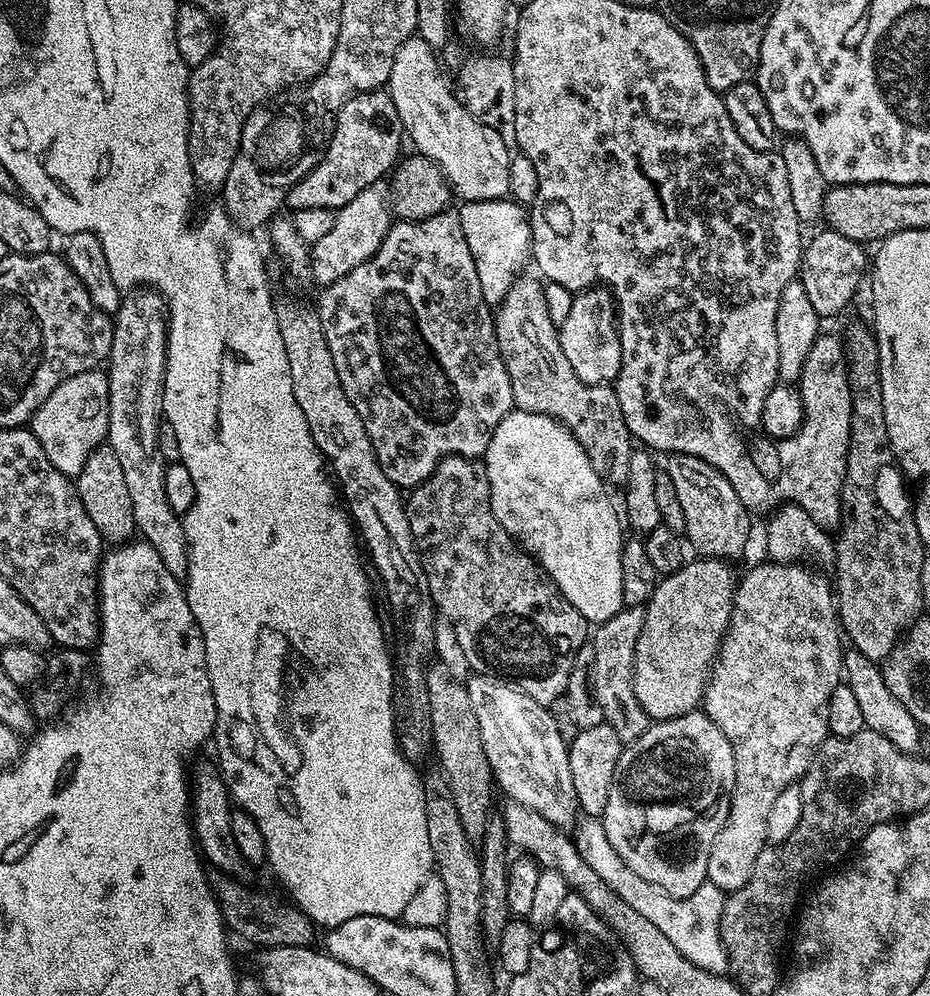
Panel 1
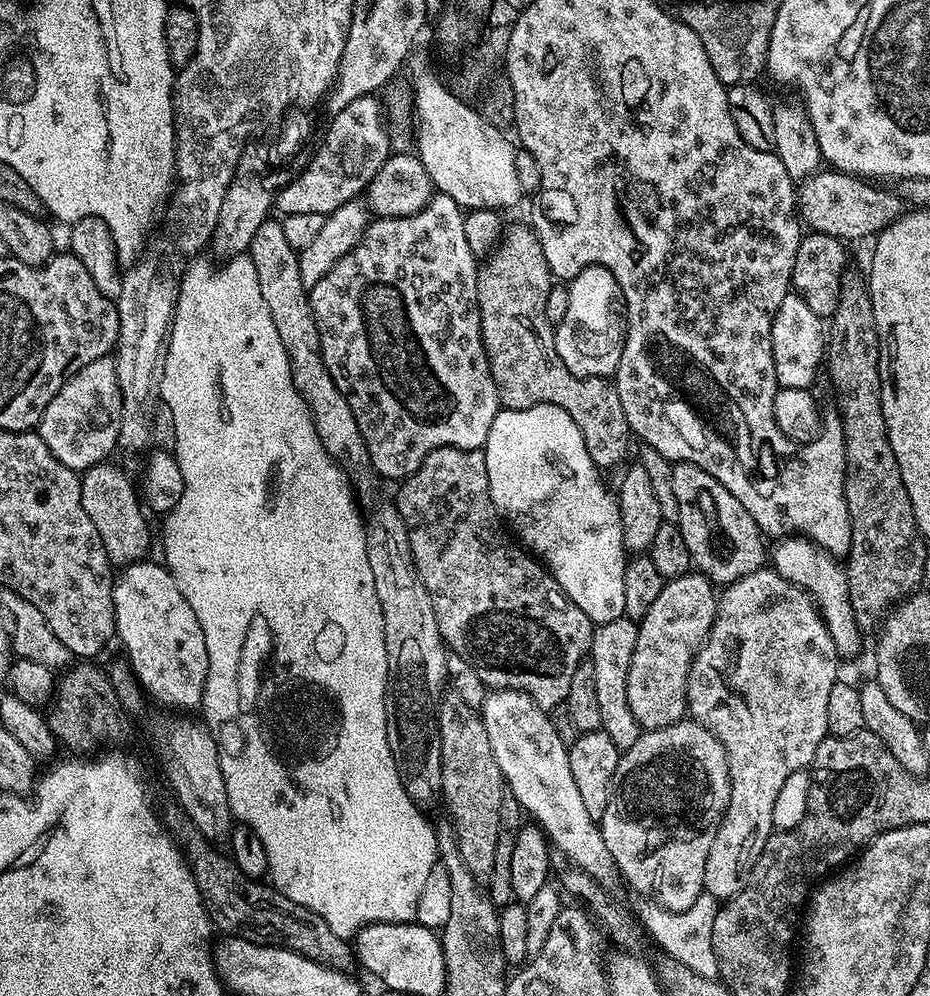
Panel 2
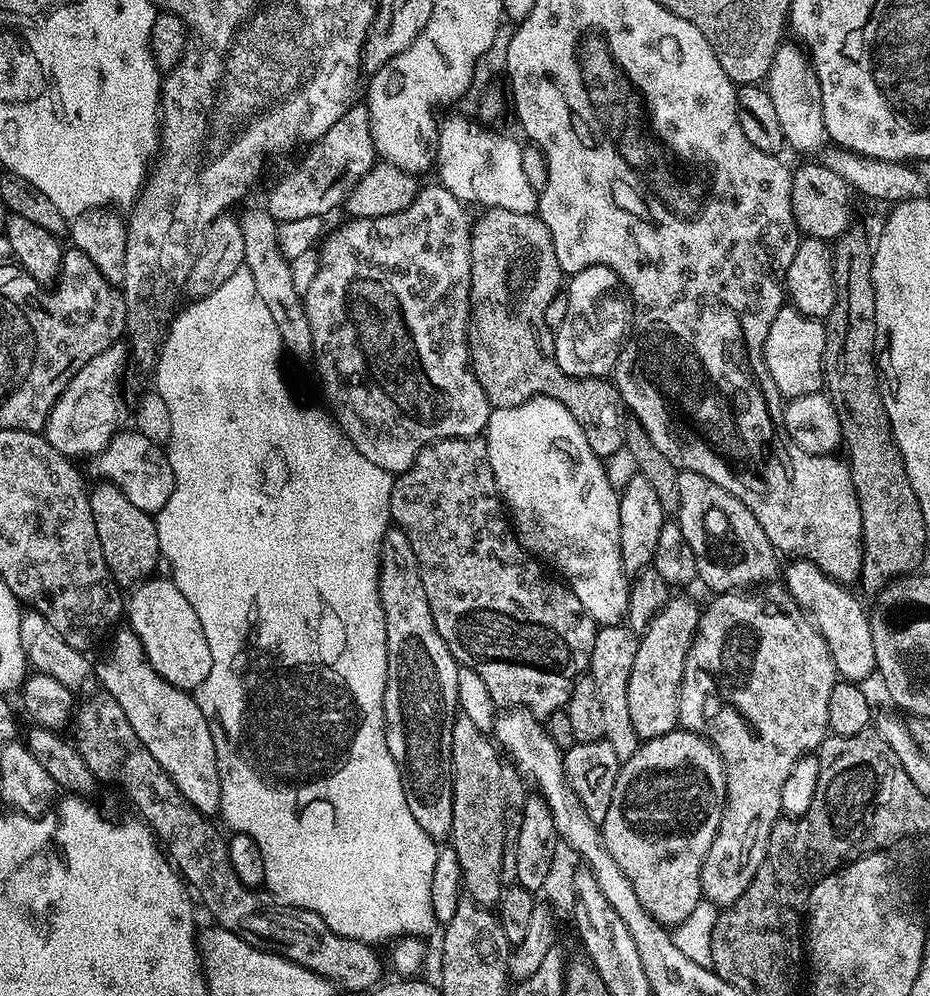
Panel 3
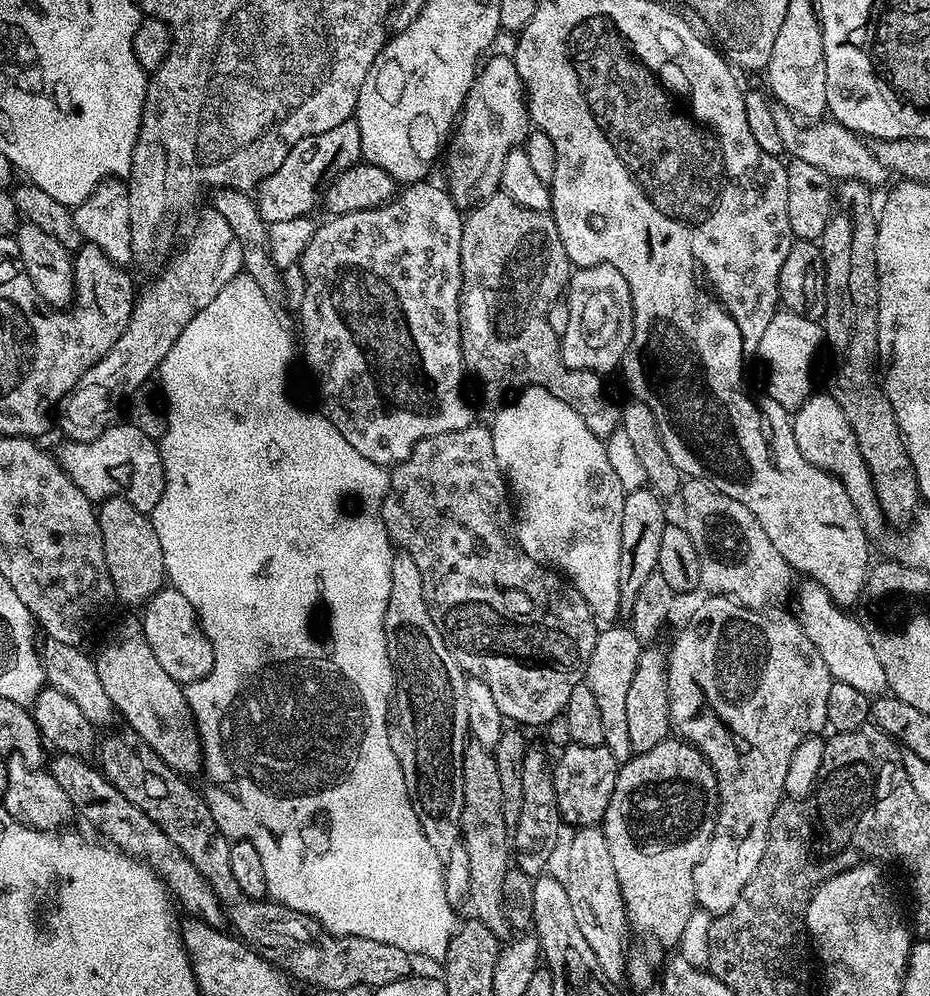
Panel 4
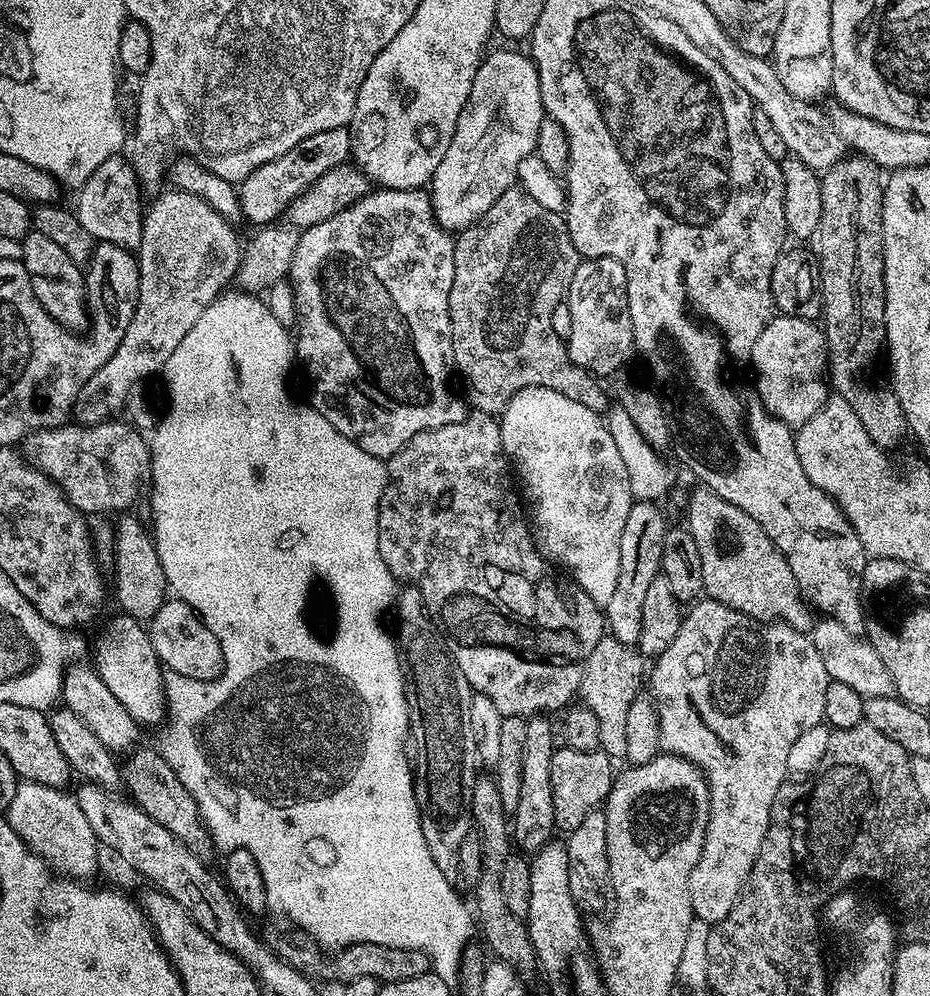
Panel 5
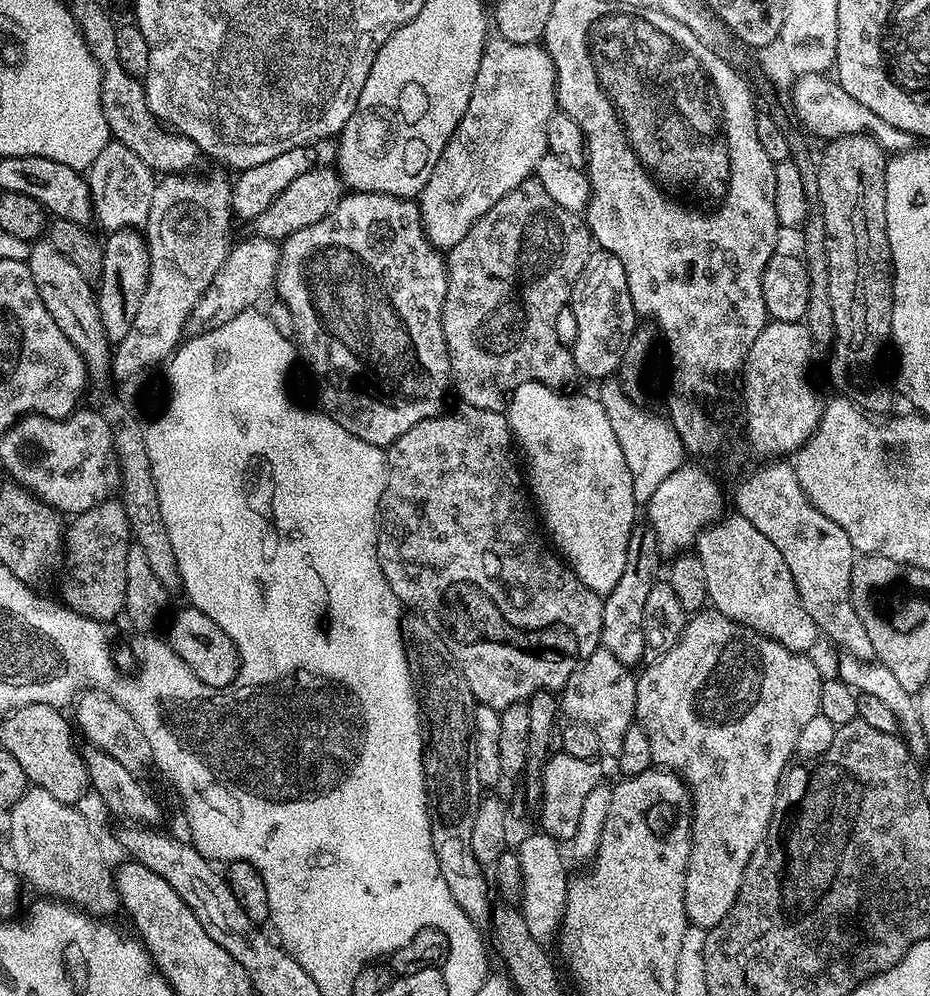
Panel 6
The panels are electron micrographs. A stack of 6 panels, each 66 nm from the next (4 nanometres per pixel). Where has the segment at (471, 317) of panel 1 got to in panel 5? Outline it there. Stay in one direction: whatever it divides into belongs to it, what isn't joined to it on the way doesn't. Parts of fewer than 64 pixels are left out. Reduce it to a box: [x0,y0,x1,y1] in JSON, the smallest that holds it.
[290,188,470,461]

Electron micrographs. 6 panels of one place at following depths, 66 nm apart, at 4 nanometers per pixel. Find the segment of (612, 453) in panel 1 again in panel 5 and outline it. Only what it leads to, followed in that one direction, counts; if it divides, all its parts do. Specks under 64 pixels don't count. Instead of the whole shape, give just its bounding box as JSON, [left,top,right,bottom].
[450,186,610,414]

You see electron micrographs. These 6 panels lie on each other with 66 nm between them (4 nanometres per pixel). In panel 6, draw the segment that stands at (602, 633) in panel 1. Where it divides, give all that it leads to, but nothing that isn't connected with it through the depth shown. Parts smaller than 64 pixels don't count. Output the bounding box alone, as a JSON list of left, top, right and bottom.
[559,646,637,758]

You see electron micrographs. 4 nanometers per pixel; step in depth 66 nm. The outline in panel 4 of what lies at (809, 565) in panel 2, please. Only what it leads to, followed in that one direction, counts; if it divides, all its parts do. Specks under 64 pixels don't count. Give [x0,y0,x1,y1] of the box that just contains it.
[794,579,888,694]

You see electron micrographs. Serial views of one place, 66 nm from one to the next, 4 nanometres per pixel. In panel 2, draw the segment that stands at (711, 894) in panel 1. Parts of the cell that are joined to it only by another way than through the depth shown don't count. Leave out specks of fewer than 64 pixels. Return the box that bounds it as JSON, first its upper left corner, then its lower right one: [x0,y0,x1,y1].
[634,894,720,980]

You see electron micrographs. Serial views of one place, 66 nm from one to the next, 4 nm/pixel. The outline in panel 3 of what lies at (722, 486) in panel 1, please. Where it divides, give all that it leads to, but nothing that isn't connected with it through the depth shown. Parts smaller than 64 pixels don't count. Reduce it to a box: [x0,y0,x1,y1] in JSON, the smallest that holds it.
[678,471,778,593]

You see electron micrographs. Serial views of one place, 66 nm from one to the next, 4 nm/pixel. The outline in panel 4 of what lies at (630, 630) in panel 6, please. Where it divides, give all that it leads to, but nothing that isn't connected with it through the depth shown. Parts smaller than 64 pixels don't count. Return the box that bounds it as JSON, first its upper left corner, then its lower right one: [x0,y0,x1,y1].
[618,486,666,609]

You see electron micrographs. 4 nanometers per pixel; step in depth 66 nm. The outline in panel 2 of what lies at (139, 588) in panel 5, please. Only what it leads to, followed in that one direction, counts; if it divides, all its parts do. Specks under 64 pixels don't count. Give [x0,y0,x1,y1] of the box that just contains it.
[80,463,152,566]

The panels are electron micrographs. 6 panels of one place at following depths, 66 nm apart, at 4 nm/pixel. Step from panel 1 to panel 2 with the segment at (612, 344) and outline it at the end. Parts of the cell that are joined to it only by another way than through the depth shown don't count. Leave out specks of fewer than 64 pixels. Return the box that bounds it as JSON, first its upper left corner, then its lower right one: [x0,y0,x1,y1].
[554,264,626,377]

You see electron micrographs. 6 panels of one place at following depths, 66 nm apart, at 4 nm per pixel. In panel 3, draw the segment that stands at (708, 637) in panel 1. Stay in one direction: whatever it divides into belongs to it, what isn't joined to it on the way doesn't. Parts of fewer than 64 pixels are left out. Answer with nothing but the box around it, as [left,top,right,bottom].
[626,594,701,741]

